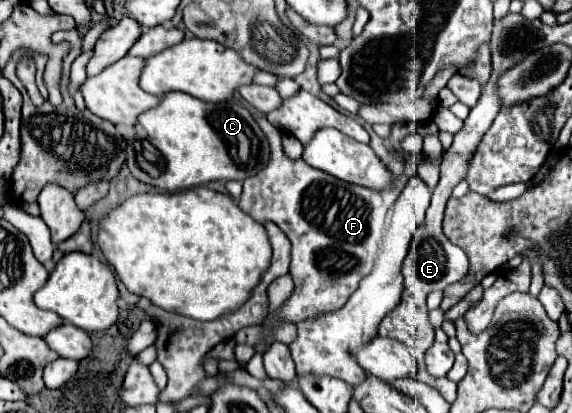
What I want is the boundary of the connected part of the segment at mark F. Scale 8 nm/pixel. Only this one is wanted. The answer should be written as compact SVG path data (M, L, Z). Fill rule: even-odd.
M254 114L258 126L268 138L270 144L270 160L264 170L260 170L256 176L250 176L244 180L244 192L240 198L240 208L250 214L258 222L274 222L292 242L292 262L290 262L290 274L294 280L294 294L286 304L278 310L278 318L288 322L302 322L308 318L314 318L322 312L332 312L342 308L350 294L358 288L360 280L372 272L378 242L384 232L386 224L386 212L396 202L398 196L394 196L394 184L386 190L370 190L356 184L348 184L344 180L336 180L334 176L310 168L304 160L292 162L282 152L282 132L274 128L264 114Z

